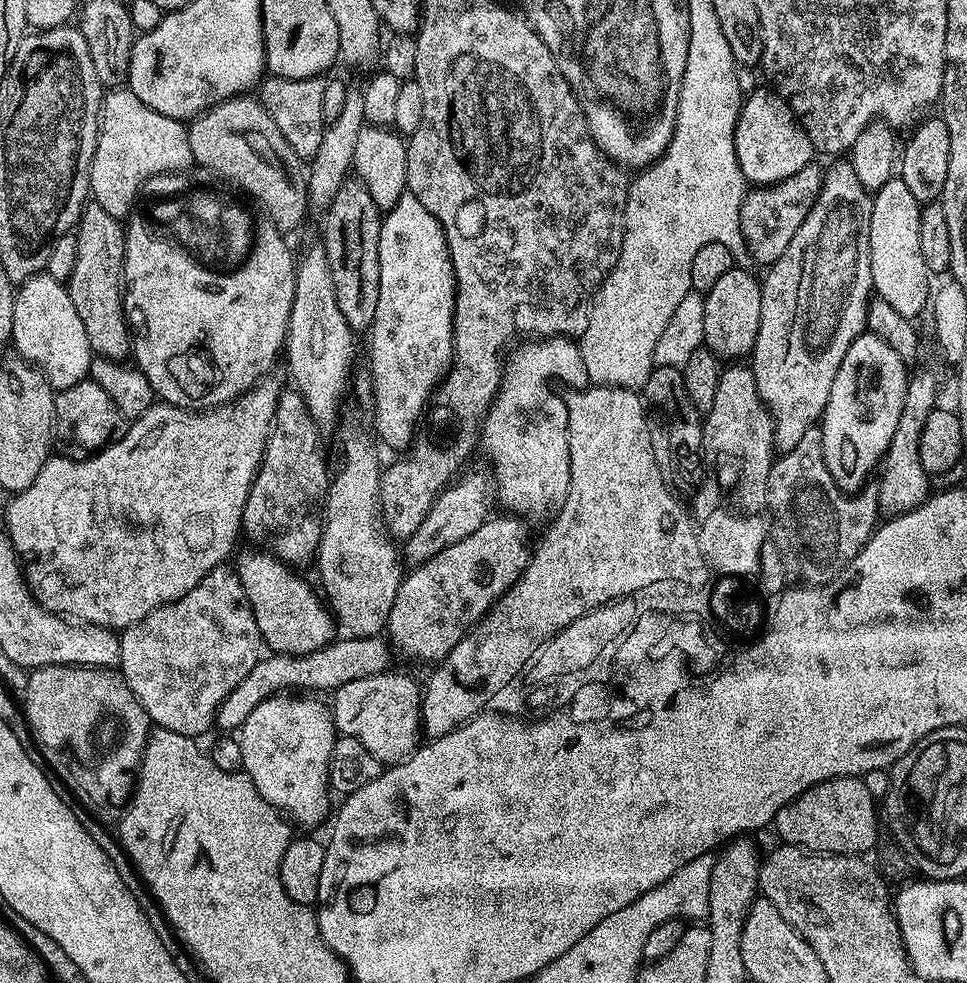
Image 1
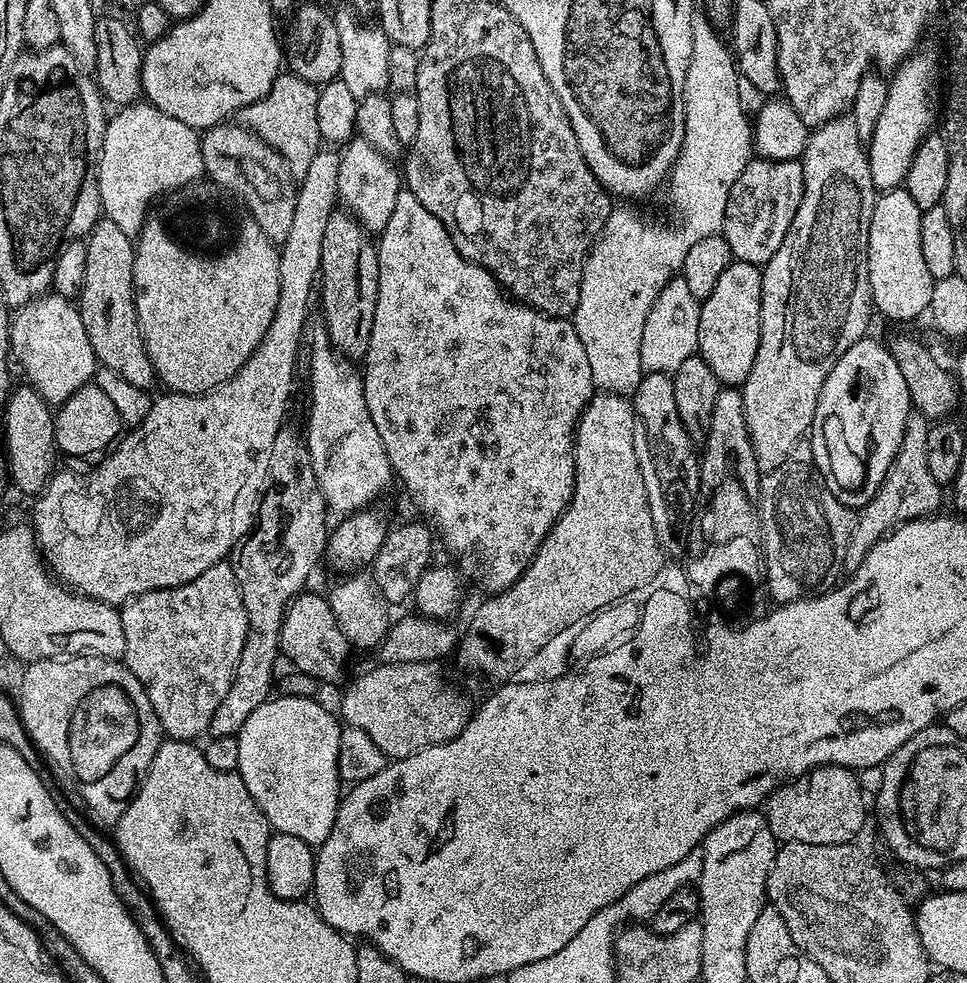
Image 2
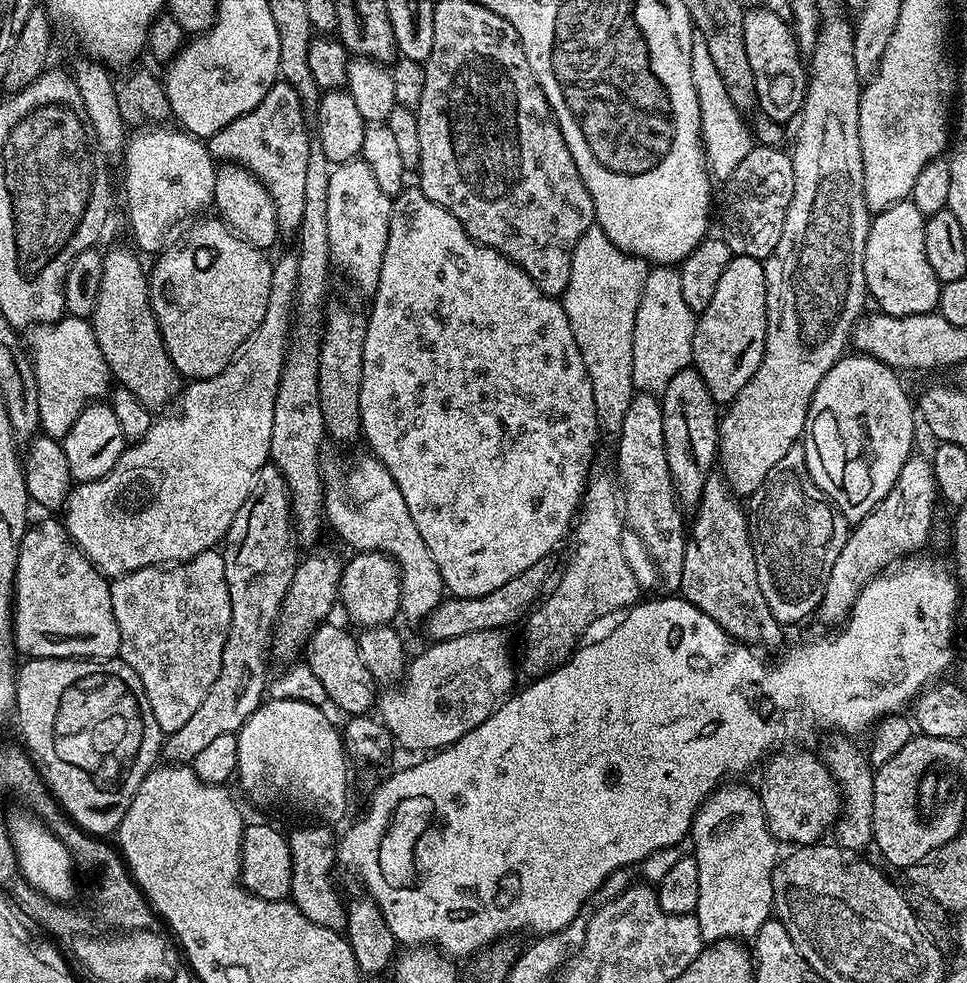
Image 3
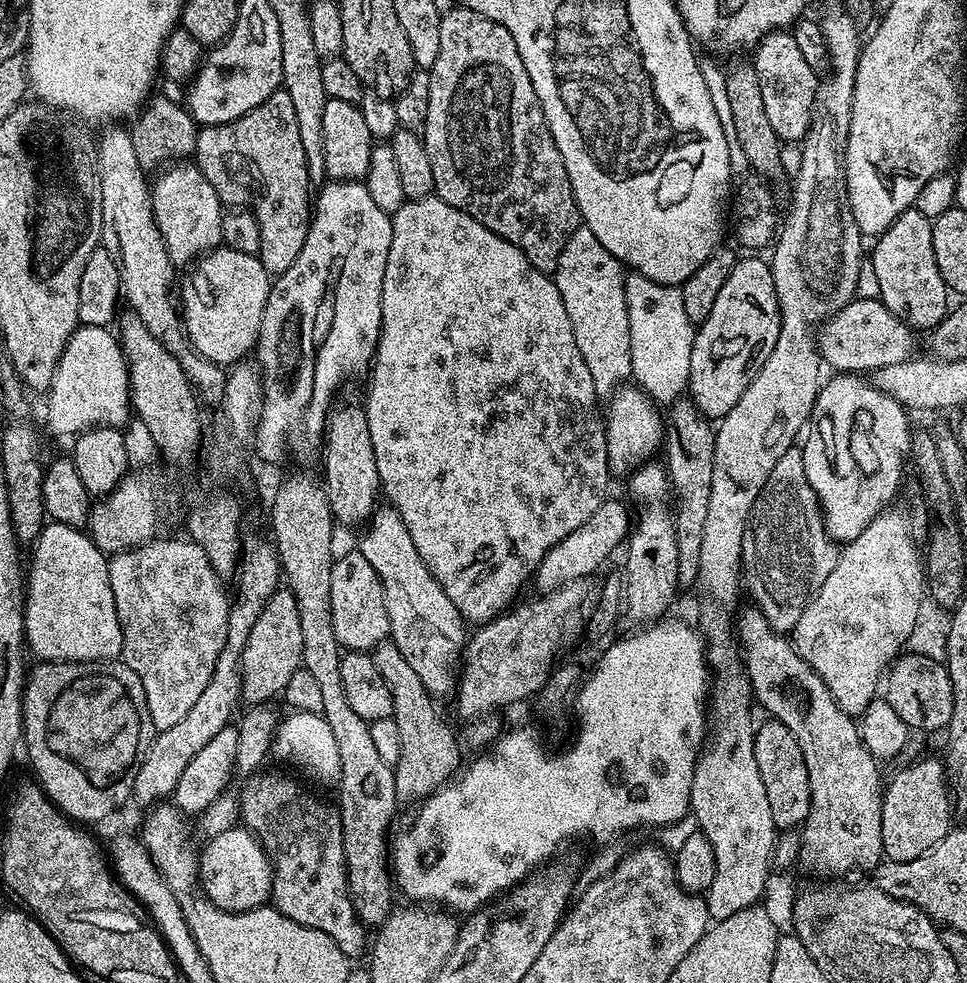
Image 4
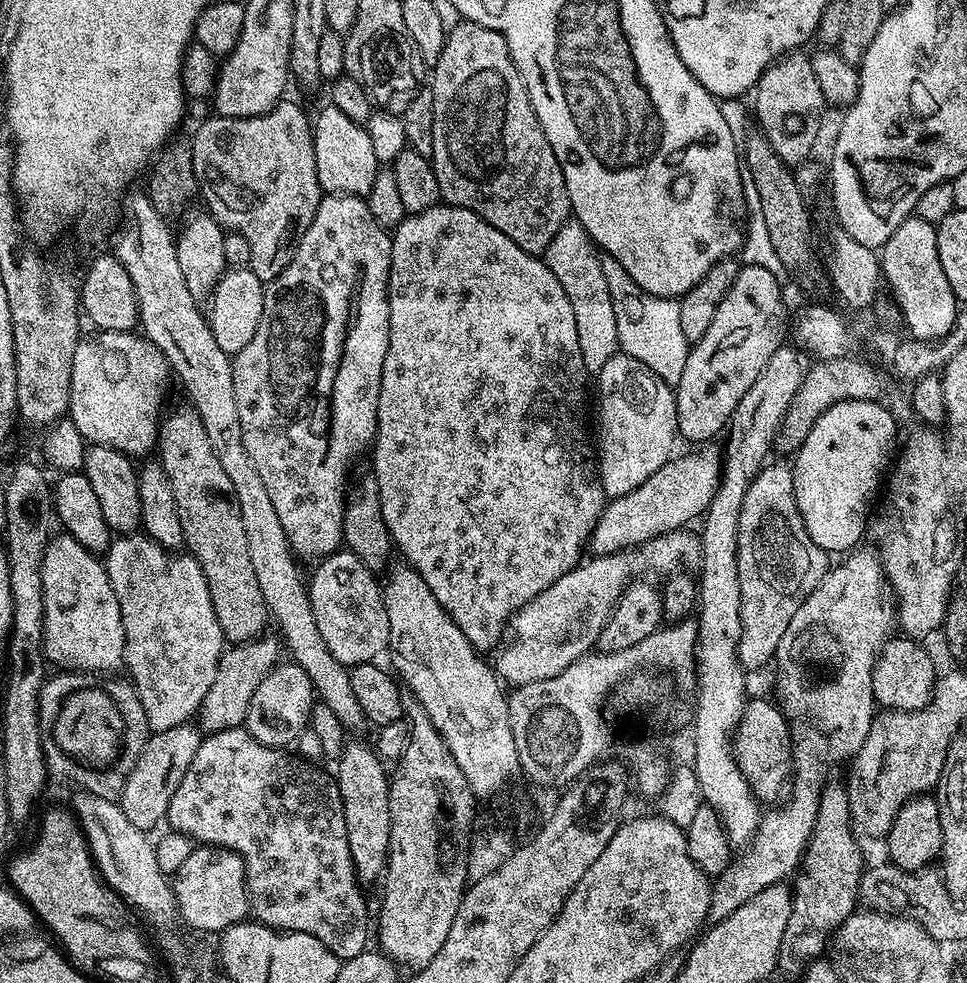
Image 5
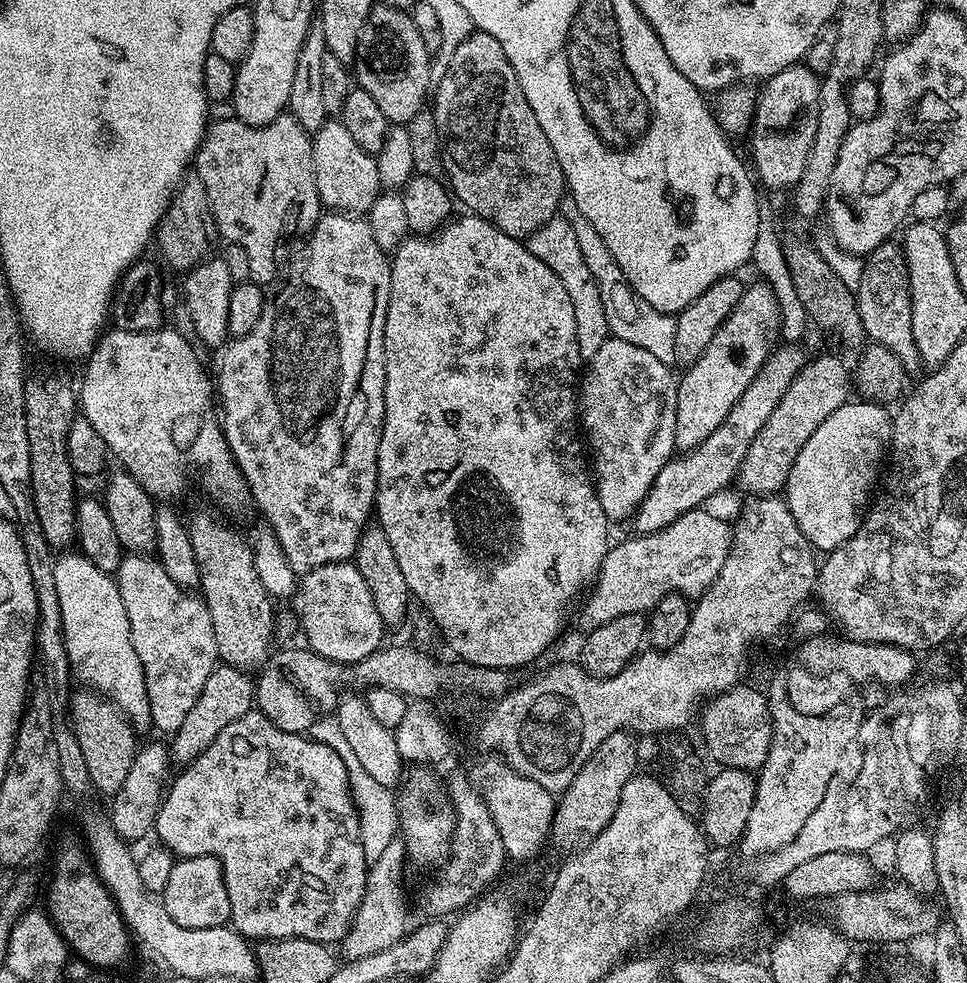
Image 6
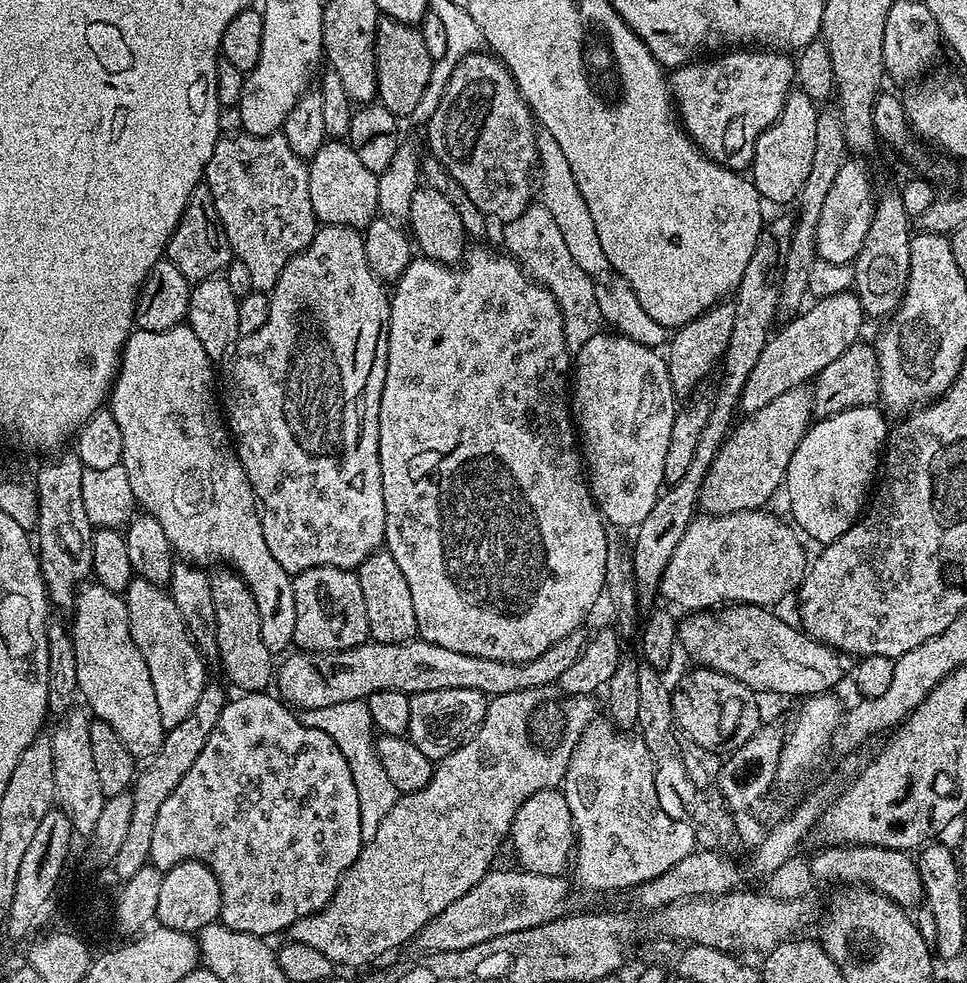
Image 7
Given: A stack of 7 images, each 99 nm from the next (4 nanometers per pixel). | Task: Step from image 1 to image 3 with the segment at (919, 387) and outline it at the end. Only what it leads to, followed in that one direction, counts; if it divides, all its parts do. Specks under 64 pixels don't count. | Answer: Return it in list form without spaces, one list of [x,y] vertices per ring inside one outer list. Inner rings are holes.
[[[927,455],[909,456],[890,494],[886,494],[886,498],[882,498],[882,502],[878,502],[878,506],[849,531],[846,546],[842,546],[842,554],[838,554],[834,570],[830,570],[830,582],[826,582],[826,594],[822,594],[818,616],[828,624],[839,625],[848,619],[858,594],[873,576],[879,576],[901,558],[919,553],[932,532],[936,500],[938,491],[931,459]]]

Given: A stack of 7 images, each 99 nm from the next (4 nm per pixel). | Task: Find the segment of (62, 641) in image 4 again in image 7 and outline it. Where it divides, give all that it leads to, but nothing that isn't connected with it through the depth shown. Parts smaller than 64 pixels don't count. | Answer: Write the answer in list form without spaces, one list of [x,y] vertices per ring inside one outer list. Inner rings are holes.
[[[85,582],[77,587],[70,615],[78,692],[88,703],[87,711],[95,719],[106,722],[122,738],[122,746],[130,750],[132,757],[153,756],[162,746],[166,730],[162,726],[158,698],[154,698],[150,670],[146,670],[146,658],[142,658],[142,650],[130,638],[128,607],[123,595],[106,590],[101,584]]]

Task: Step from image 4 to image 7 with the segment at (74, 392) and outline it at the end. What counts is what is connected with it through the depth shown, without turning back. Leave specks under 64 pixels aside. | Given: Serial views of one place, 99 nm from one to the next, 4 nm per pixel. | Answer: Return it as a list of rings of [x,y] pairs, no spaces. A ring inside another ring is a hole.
[[[187,323],[170,330],[134,330],[129,334],[110,393],[110,411],[114,422],[118,422],[118,430],[122,430],[122,463],[137,505],[162,522],[162,530],[166,530],[173,553],[189,564],[227,566],[240,575],[250,594],[254,594],[266,650],[284,654],[293,647],[296,621],[292,576],[278,566],[274,554],[270,554],[266,546],[256,496],[242,462],[236,457],[218,403],[218,376],[212,373],[212,368],[214,361],[206,354],[202,342],[198,342],[198,334],[194,334]]]

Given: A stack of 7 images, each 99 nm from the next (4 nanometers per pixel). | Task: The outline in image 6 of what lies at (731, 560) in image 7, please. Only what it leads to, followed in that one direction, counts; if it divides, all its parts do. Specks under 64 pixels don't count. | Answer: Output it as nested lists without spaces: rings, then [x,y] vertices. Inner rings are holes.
[[[703,507],[691,509],[660,532],[636,534],[633,540],[613,543],[590,591],[583,597],[580,624],[584,630],[614,622],[614,618],[626,614],[651,613],[652,607],[671,592],[699,598],[718,578],[734,533],[729,521],[727,524],[722,517],[704,511]]]

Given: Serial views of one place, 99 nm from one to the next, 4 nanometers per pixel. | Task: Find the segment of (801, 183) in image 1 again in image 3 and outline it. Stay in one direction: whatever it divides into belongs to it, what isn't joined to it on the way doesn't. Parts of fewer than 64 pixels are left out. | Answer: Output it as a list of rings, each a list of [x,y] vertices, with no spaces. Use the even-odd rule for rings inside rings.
[[[753,145],[750,153],[746,154],[746,157],[742,158],[742,161],[734,168],[734,173],[730,174],[730,178],[724,181],[722,188],[724,188],[722,192],[722,204],[720,206],[719,203],[718,206],[718,216],[720,212],[720,238],[726,242],[727,248],[735,256],[750,257],[761,262],[766,260],[782,236],[782,226],[785,225],[786,210],[789,208],[790,200],[794,194],[794,174],[791,155],[787,151],[782,152],[772,146]]]

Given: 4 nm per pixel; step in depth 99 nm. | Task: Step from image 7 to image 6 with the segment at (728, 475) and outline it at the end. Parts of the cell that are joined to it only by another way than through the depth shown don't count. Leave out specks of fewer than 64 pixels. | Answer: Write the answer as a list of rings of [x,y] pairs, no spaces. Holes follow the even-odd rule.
[[[816,356],[807,361],[793,381],[790,382],[786,394],[778,402],[766,424],[762,426],[757,436],[750,442],[746,456],[742,458],[738,484],[753,497],[771,496],[779,493],[787,485],[790,470],[794,470],[794,458],[806,446],[810,434],[834,414],[843,404],[849,403],[854,392],[854,380],[850,368],[836,356]]]

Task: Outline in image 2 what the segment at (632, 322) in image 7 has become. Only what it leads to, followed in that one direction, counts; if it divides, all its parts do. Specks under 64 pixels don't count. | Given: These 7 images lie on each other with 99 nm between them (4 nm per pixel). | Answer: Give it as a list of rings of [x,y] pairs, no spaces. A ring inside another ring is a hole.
[[[677,274],[658,294],[656,301],[650,306],[646,320],[642,326],[640,342],[640,366],[645,373],[673,373],[686,358],[698,352],[698,322],[700,321],[701,301],[690,294],[683,275]]]

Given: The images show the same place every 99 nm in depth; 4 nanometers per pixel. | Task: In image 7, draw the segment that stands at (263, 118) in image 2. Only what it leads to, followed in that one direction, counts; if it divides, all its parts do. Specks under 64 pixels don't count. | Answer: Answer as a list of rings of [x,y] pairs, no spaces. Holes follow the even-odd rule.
[[[224,134],[210,154],[210,162],[204,167],[203,183],[208,185],[216,207],[217,218],[224,228],[225,237],[235,259],[250,270],[250,282],[257,292],[271,293],[278,282],[286,262],[294,258],[314,238],[318,221],[314,206],[310,206],[310,178],[308,165],[301,156],[290,150],[283,134],[249,136]]]

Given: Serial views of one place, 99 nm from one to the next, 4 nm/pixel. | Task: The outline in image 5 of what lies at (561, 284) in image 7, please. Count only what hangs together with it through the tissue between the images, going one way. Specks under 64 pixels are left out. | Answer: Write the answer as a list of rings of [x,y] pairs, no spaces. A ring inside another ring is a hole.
[[[574,218],[554,234],[554,242],[542,253],[542,259],[550,270],[554,270],[554,278],[562,282],[562,290],[566,290],[566,298],[570,298],[570,306],[574,306],[574,326],[578,326],[578,346],[582,350],[584,367],[589,373],[596,374],[600,368],[606,365],[607,360],[618,352],[618,325],[614,322],[614,302],[610,302],[610,289],[606,286],[606,274],[602,274],[601,253],[598,251],[592,239],[586,234],[582,222]]]

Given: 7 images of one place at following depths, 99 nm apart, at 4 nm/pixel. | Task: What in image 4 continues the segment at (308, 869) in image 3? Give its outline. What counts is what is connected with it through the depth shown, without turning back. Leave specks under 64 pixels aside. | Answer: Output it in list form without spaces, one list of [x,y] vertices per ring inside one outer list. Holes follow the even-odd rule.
[[[268,771],[253,775],[239,797],[243,827],[255,834],[272,859],[271,903],[286,918],[330,934],[342,954],[350,958],[365,955],[366,929],[350,902],[339,807],[304,792],[298,781]]]

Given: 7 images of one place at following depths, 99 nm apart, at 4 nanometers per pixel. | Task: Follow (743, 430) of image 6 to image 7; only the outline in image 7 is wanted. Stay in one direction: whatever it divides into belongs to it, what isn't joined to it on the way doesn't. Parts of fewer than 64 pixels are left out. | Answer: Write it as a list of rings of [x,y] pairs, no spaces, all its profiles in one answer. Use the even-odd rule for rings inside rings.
[[[853,291],[839,292],[817,299],[812,308],[795,315],[780,332],[775,331],[766,341],[741,394],[739,407],[751,414],[772,402],[779,395],[803,387],[859,341],[866,317],[861,300]]]

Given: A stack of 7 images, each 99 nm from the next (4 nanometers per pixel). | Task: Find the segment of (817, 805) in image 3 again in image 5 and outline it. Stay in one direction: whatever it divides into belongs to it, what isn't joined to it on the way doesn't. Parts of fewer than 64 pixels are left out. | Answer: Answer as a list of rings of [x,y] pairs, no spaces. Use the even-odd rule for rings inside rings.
[[[752,698],[745,703],[744,713],[734,733],[734,751],[738,766],[746,782],[752,787],[752,793],[757,801],[766,800],[765,803],[772,806],[789,791],[794,761],[792,729],[788,726],[788,719],[777,705],[771,699],[769,700]]]

